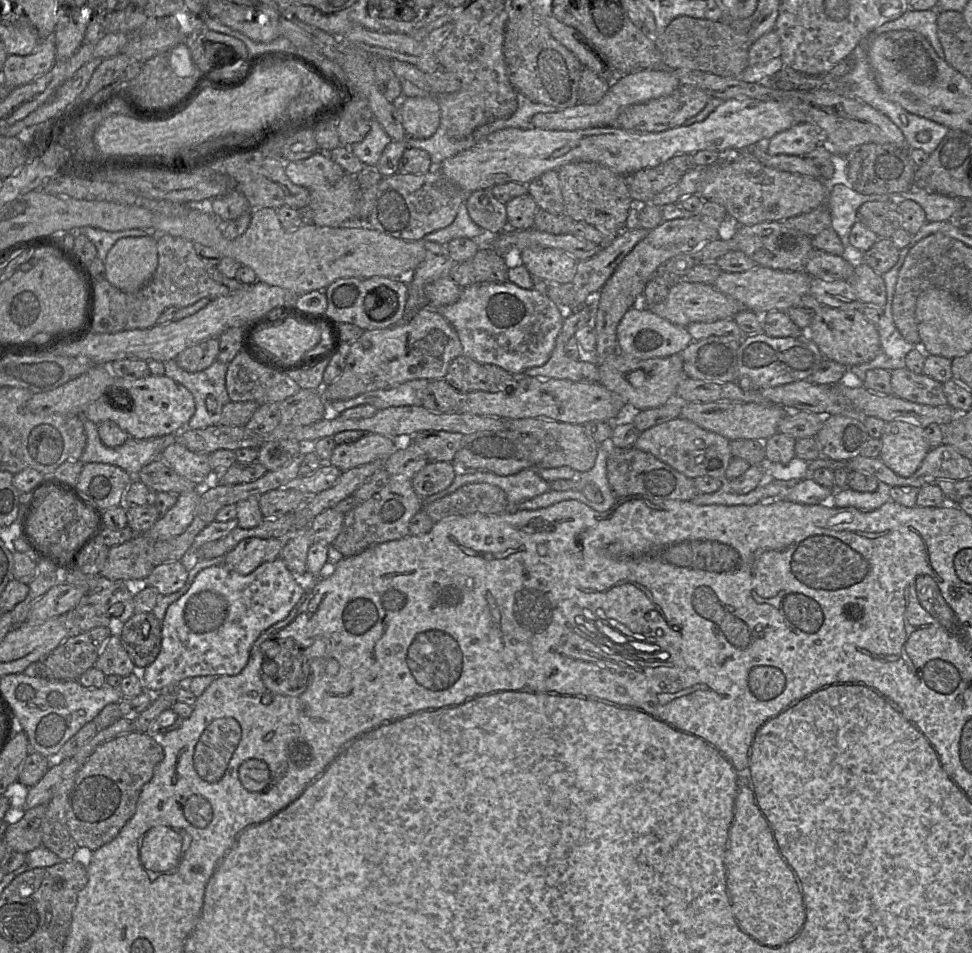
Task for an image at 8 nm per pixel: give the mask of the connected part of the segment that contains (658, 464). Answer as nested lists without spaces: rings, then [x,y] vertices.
[[[636,447],[613,449],[607,458],[606,464],[609,485],[618,498],[640,495],[652,502],[664,502],[667,500],[691,501],[701,494],[696,488],[693,479],[673,469],[652,454]]]

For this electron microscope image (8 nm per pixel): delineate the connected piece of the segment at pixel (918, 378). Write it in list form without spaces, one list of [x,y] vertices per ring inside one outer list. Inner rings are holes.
[[[906,367],[890,372],[892,394],[894,396],[913,403],[930,406],[948,404],[943,391],[943,383],[923,373],[915,374]]]

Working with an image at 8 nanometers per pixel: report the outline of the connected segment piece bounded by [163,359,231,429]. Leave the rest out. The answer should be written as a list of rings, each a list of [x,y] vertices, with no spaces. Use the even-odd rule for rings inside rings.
[[[218,360],[199,372],[187,372],[176,361],[164,363],[164,375],[187,388],[195,402],[195,412],[186,428],[200,429],[219,424],[222,408],[231,400],[225,387],[228,364]]]

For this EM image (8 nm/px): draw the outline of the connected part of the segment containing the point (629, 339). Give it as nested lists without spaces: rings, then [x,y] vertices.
[[[640,305],[624,314],[617,327],[617,337],[620,353],[635,359],[665,358],[680,354],[693,341],[686,327],[672,324]]]

